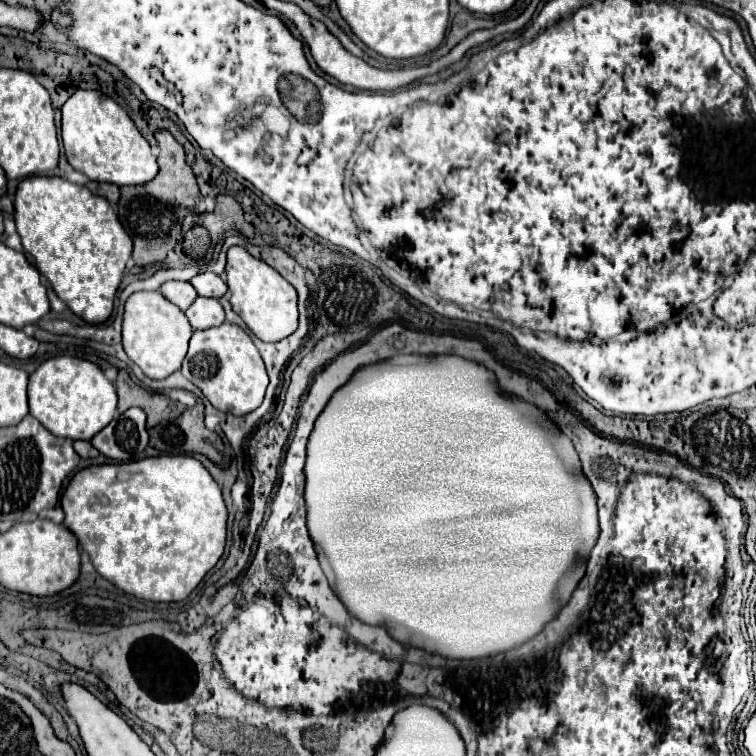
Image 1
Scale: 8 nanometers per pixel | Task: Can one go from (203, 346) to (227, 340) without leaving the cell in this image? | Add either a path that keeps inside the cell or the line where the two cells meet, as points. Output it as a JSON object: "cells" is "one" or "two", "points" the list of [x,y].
{"cells":"one","points":[[217,344]]}

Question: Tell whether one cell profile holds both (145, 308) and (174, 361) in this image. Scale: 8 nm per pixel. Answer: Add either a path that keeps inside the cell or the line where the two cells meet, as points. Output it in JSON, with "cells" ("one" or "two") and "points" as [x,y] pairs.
{"cells":"one","points":[[170,334]]}

